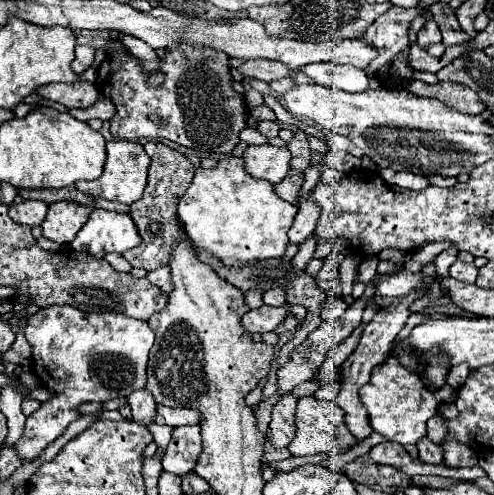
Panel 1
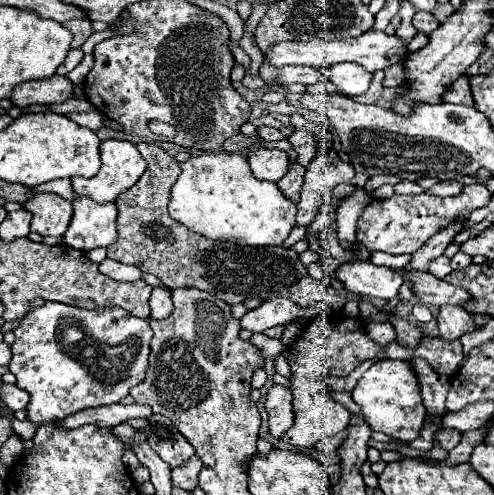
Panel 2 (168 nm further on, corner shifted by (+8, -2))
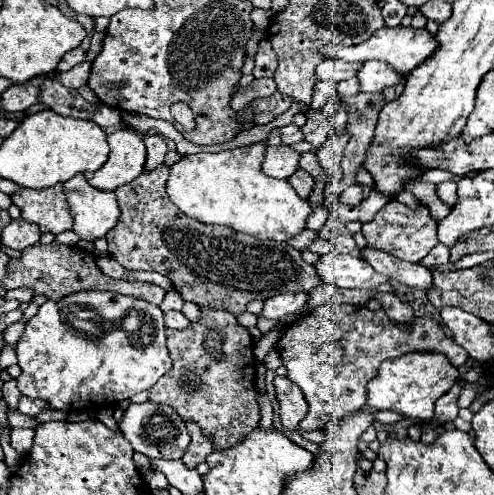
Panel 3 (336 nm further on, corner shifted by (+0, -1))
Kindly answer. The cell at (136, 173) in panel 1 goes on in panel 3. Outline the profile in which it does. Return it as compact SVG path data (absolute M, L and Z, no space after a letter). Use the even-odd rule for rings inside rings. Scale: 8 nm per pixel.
M118 129L108 135L110 155L108 161L94 173L86 175L86 181L102 191L116 191L116 187L130 183L144 171L146 147L142 135L132 129Z

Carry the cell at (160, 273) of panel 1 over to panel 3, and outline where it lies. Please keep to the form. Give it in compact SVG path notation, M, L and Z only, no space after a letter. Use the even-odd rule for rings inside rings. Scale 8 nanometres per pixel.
M168 311L168 313L164 313L164 319L166 319L166 327L170 327L170 329L184 331L184 327L190 327L190 321L180 311Z

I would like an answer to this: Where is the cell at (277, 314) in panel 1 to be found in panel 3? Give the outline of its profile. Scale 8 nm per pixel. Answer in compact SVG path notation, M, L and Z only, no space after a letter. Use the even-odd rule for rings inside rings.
M304 291L280 293L280 295L274 295L264 301L264 311L260 315L280 321L288 313L298 313L306 301L308 301L308 293L304 293Z

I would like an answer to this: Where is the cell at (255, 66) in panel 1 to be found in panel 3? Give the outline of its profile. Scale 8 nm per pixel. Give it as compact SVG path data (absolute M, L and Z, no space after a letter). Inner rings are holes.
M324 59L316 67L316 77L340 83L344 79L356 77L356 71L360 71L360 63L348 63L348 61L342 61L342 59Z

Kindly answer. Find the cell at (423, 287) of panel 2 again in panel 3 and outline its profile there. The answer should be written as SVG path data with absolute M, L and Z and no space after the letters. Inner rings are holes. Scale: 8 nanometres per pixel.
M368 245L362 249L362 259L374 271L378 271L382 275L388 275L390 279L396 279L396 281L400 281L404 285L418 287L422 291L426 291L432 285L432 273L420 263L402 261L398 257L392 257L390 253L384 253L384 251L368 247Z

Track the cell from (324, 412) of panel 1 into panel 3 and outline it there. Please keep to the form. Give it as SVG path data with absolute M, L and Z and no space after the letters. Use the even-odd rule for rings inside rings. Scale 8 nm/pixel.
M326 301L292 325L286 325L276 349L288 369L288 377L302 389L308 401L308 413L298 425L302 431L322 429L328 421L342 419L364 407L366 385L376 377L384 359L402 357L414 351L438 351L446 355L454 367L468 361L468 353L456 345L454 339L446 337L442 325L432 317L414 317L414 321L404 327L392 323L382 309L370 311L362 305L342 305L334 301Z

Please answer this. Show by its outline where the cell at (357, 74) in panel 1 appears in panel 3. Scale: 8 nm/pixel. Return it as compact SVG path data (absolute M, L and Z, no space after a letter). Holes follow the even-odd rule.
M366 61L364 67L358 71L362 91L370 91L370 93L396 85L400 79L404 79L404 75L406 73L400 73L392 65L380 61Z

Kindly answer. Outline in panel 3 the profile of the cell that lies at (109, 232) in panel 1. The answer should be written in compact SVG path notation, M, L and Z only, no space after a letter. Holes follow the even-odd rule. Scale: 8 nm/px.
M74 175L64 183L64 193L80 239L94 241L116 225L120 209L112 191L96 191L84 175Z

